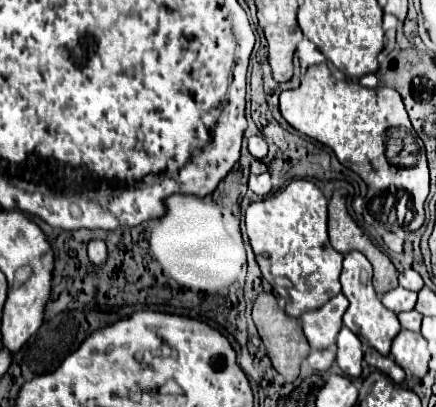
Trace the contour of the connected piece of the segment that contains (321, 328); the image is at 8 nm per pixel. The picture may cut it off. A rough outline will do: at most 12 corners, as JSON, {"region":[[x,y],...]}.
{"region":[[340,292],[300,316],[314,350],[336,346],[348,300]]}

